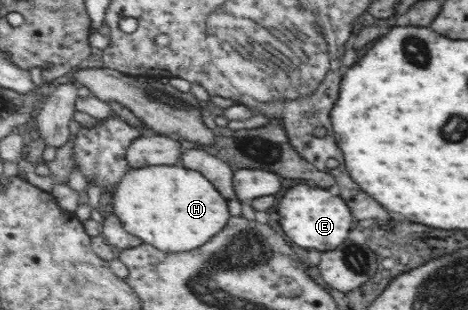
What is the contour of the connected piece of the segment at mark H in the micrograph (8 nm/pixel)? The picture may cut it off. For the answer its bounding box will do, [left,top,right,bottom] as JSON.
[111,165,231,251]

